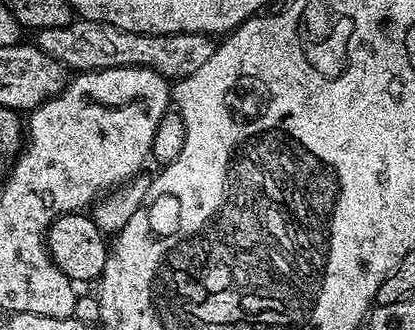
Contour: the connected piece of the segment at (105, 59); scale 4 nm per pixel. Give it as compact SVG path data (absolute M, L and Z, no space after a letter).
M74 20L69 26L37 30L34 44L46 56L72 72L105 70L119 66L145 66L169 80L189 78L210 60L214 42L207 34L135 34L105 22Z

